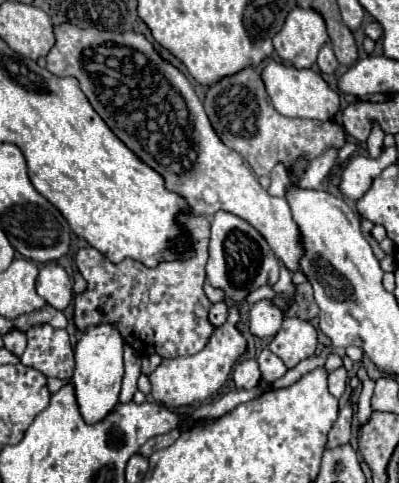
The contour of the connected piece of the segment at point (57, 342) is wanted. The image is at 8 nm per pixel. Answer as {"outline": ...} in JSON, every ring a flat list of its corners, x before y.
{"outline":[[38,324,26,334,28,346,20,356,24,366,36,368,48,378,72,378,74,352,66,330,56,330,50,324]]}

